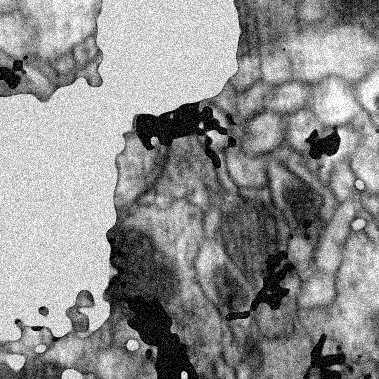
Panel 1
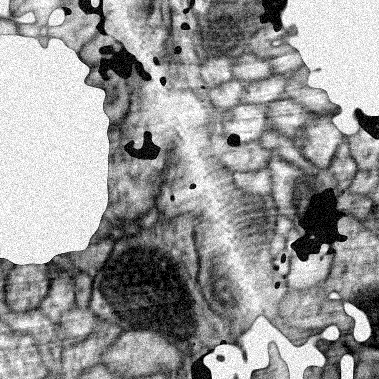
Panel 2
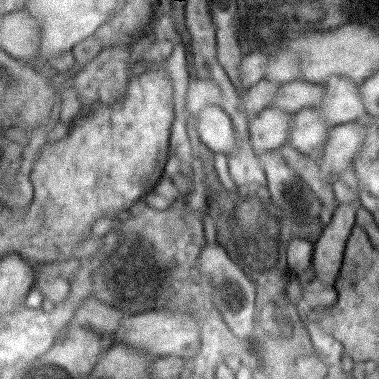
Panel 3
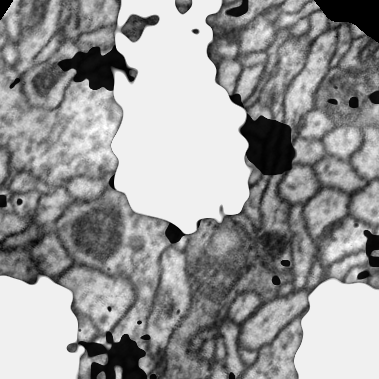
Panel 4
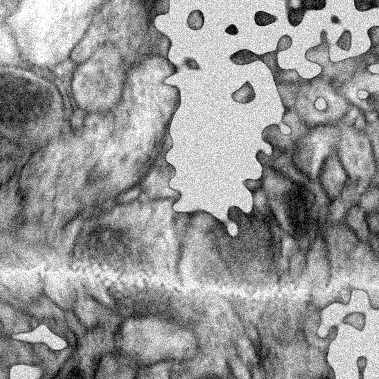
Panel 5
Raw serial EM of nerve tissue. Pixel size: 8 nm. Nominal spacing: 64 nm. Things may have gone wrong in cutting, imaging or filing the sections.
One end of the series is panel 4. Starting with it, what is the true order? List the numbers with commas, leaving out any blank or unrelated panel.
4, 3, 1, 5, 2

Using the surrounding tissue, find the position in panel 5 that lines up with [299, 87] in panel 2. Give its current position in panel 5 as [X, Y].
[294, 99]

